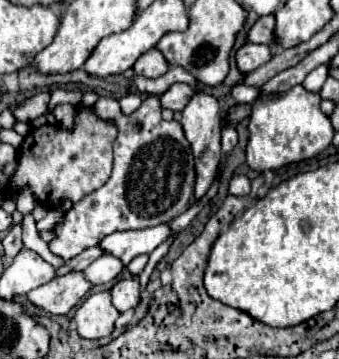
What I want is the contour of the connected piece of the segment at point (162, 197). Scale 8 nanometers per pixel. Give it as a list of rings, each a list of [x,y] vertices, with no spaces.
[[[104,96],[94,104],[94,110],[104,120],[114,120],[118,124],[118,138],[114,142],[114,168],[108,182],[76,202],[68,212],[60,226],[56,226],[54,234],[56,240],[52,240],[48,246],[52,254],[70,260],[84,252],[90,246],[96,246],[104,236],[112,232],[122,230],[144,230],[156,224],[168,224],[182,212],[186,212],[194,202],[194,184],[196,184],[196,160],[192,154],[192,146],[188,144],[188,138],[184,136],[184,128],[180,122],[170,120],[166,122],[162,118],[160,98],[158,96],[144,96],[140,108],[136,108],[132,114],[122,114],[120,102],[116,98]]]

